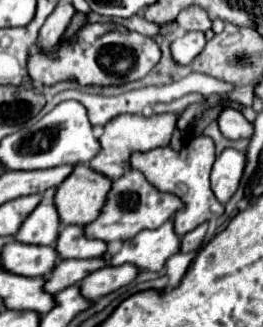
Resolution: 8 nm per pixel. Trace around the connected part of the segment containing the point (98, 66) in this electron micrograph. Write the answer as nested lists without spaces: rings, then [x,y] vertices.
[[[93,23],[81,27],[71,43],[63,41],[61,49],[53,57],[35,51],[29,57],[27,71],[39,85],[53,85],[65,79],[73,79],[81,85],[123,85],[145,77],[159,63],[159,59],[161,49],[155,39],[133,33],[121,25]]]

